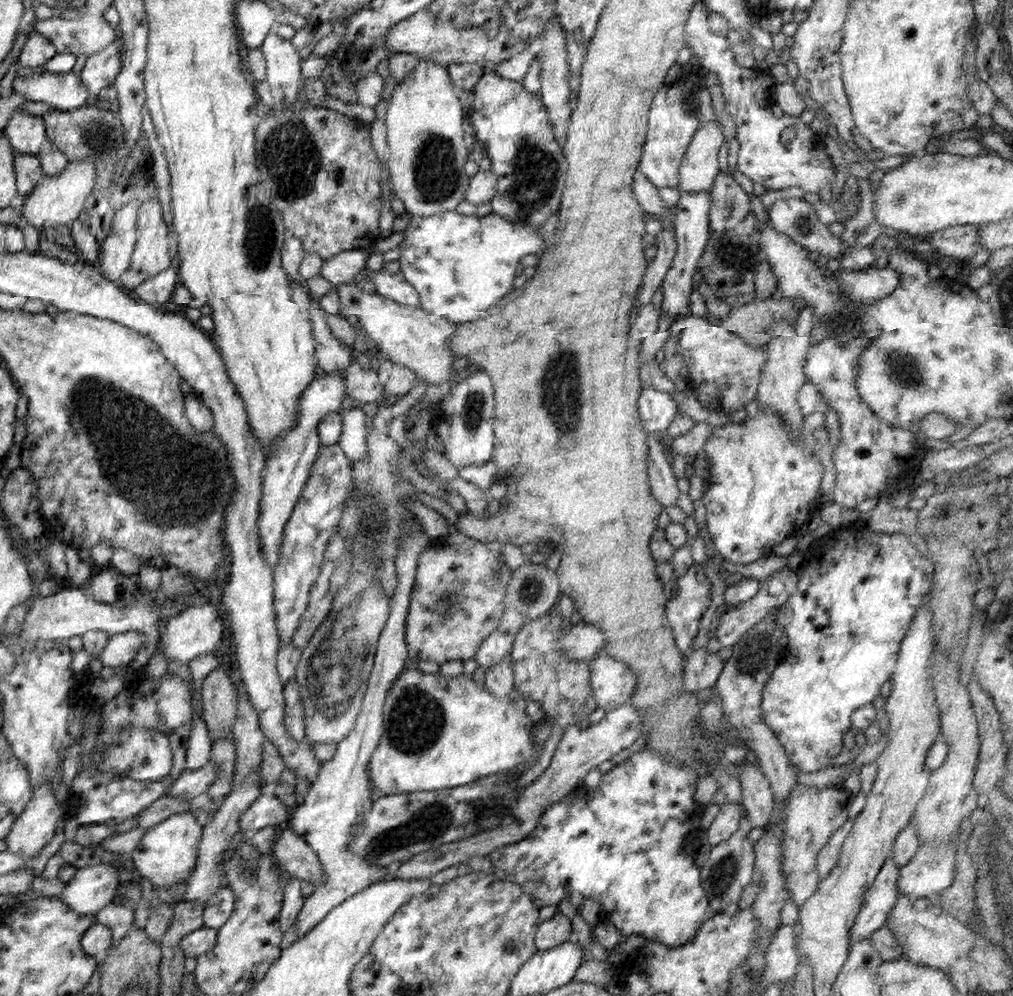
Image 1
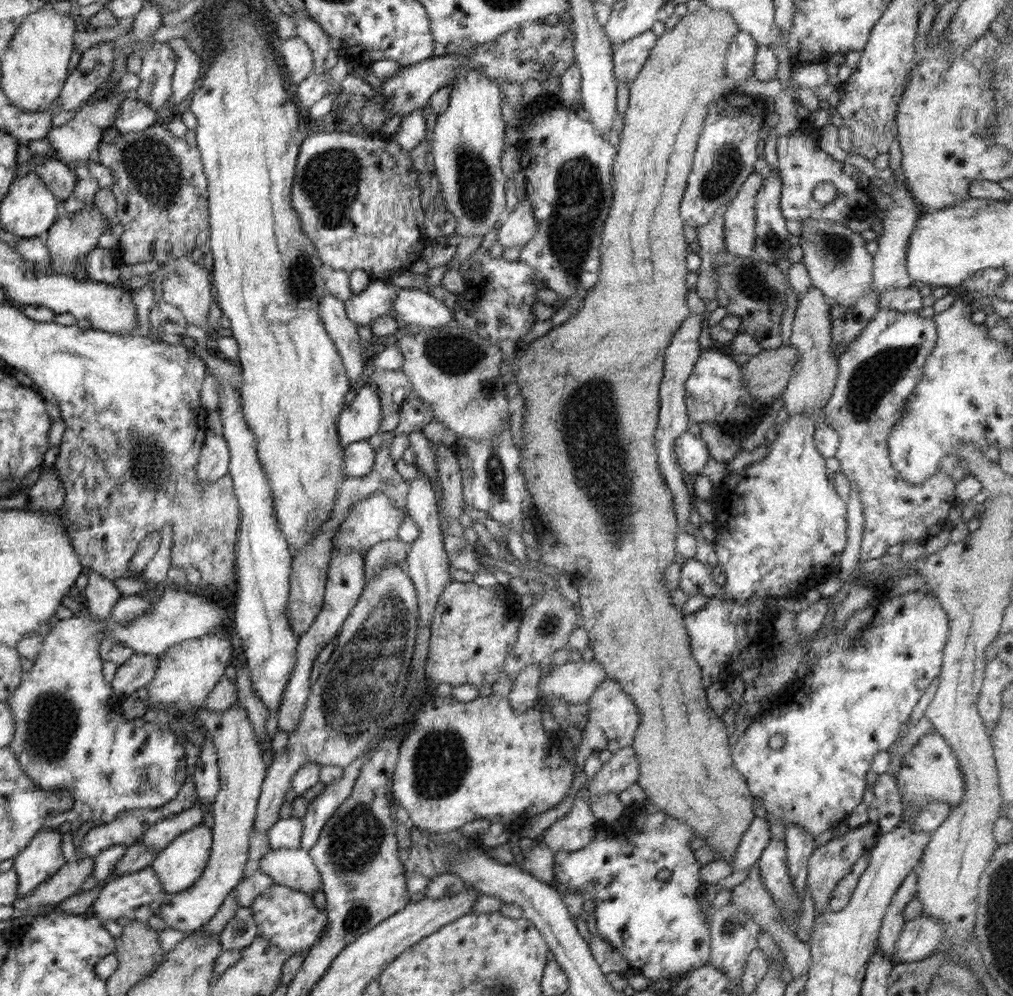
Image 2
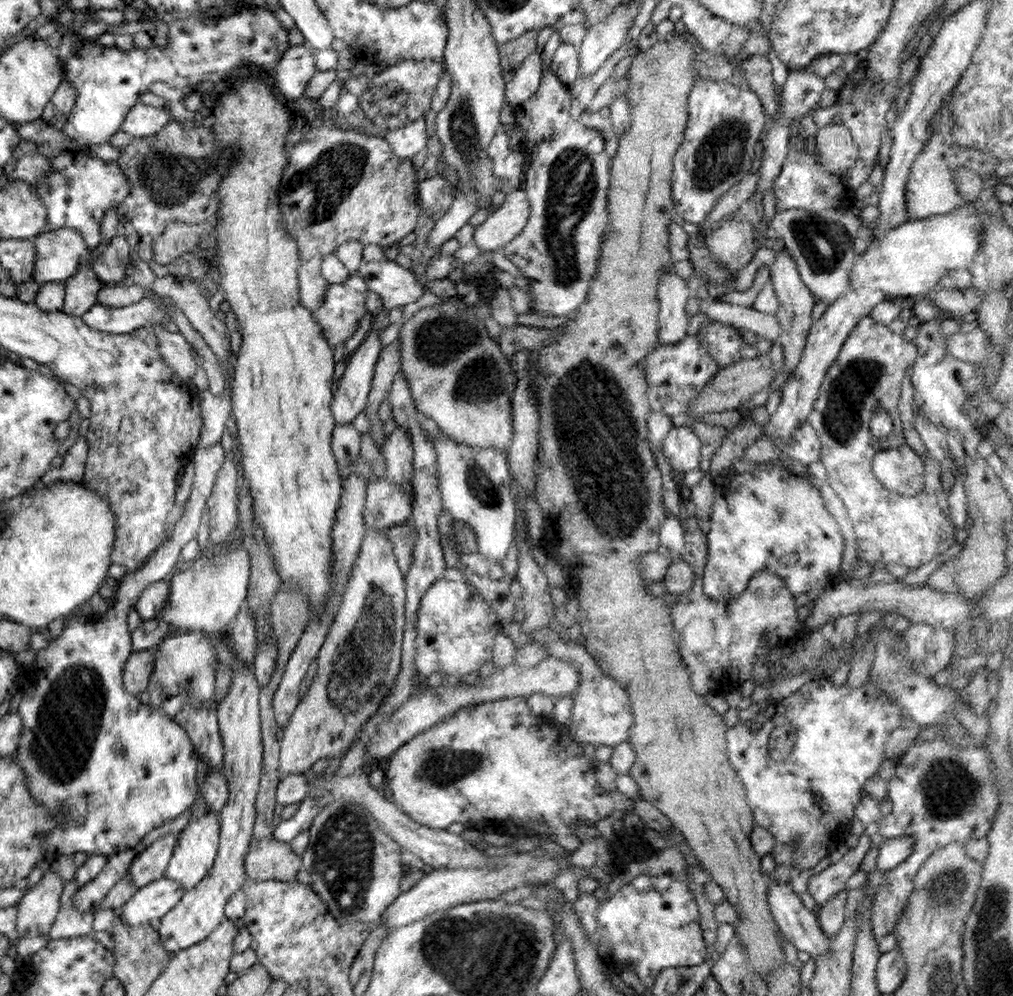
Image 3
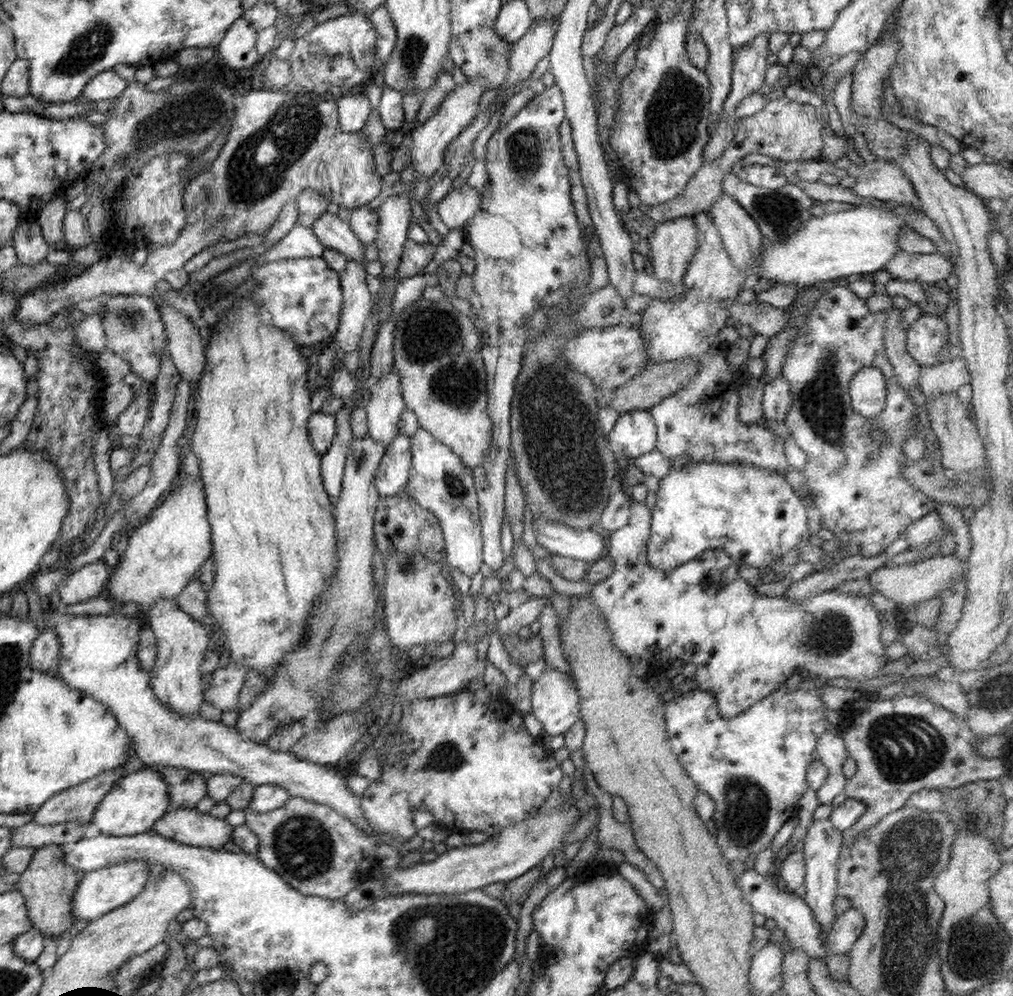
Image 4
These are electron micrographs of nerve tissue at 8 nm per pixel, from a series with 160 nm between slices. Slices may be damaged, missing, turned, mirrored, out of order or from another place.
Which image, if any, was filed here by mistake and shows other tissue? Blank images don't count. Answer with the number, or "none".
none

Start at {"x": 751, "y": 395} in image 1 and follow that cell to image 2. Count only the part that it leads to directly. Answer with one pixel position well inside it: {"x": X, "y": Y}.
{"x": 715, "y": 393}

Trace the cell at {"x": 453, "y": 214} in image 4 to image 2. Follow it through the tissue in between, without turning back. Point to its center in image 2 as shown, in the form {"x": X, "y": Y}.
{"x": 522, "y": 226}

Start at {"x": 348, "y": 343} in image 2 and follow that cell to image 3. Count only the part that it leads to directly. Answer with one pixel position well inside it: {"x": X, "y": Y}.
{"x": 314, "y": 289}

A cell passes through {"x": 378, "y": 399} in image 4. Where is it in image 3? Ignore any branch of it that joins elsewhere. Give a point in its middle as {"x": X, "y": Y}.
{"x": 398, "y": 454}

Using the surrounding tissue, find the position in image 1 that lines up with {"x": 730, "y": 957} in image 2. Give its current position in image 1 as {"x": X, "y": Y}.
{"x": 719, "y": 919}

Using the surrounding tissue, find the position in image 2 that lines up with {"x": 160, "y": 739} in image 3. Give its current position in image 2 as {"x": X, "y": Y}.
{"x": 147, "y": 738}

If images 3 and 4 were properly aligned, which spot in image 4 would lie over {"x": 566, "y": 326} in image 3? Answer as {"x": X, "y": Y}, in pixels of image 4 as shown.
{"x": 524, "y": 309}

